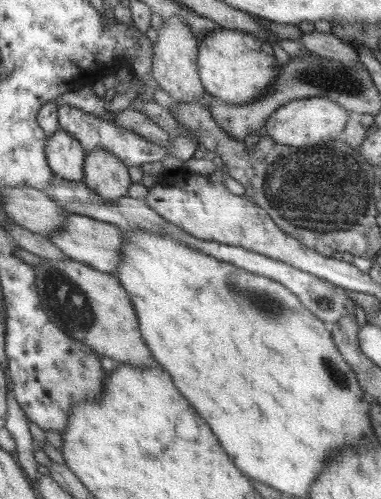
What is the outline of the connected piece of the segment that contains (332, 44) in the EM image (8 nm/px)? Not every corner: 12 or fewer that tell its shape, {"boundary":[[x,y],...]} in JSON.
{"boundary":[[329,33],[301,34],[312,54],[343,66],[358,62],[358,51]]}

